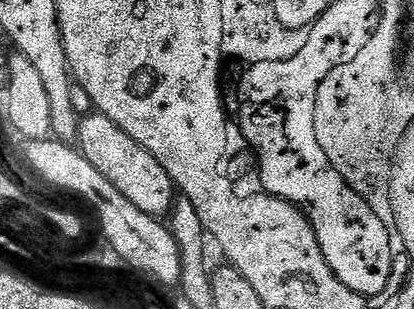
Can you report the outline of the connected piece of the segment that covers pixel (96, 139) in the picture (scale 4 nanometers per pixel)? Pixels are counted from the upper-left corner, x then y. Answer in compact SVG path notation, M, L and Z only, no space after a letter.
M98 112L83 116L76 141L78 149L93 168L97 168L97 172L105 176L141 212L158 219L170 213L177 198L170 176L147 149L141 148L131 136L122 132L113 120Z

